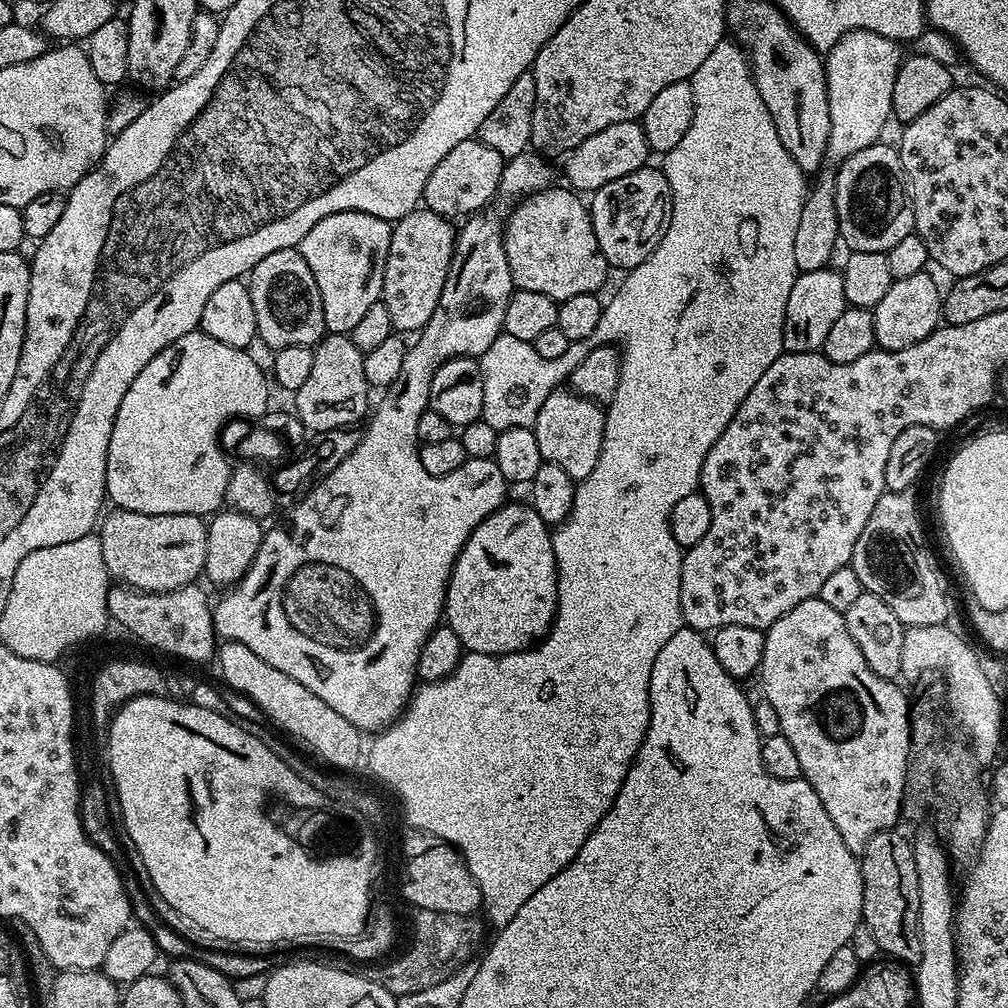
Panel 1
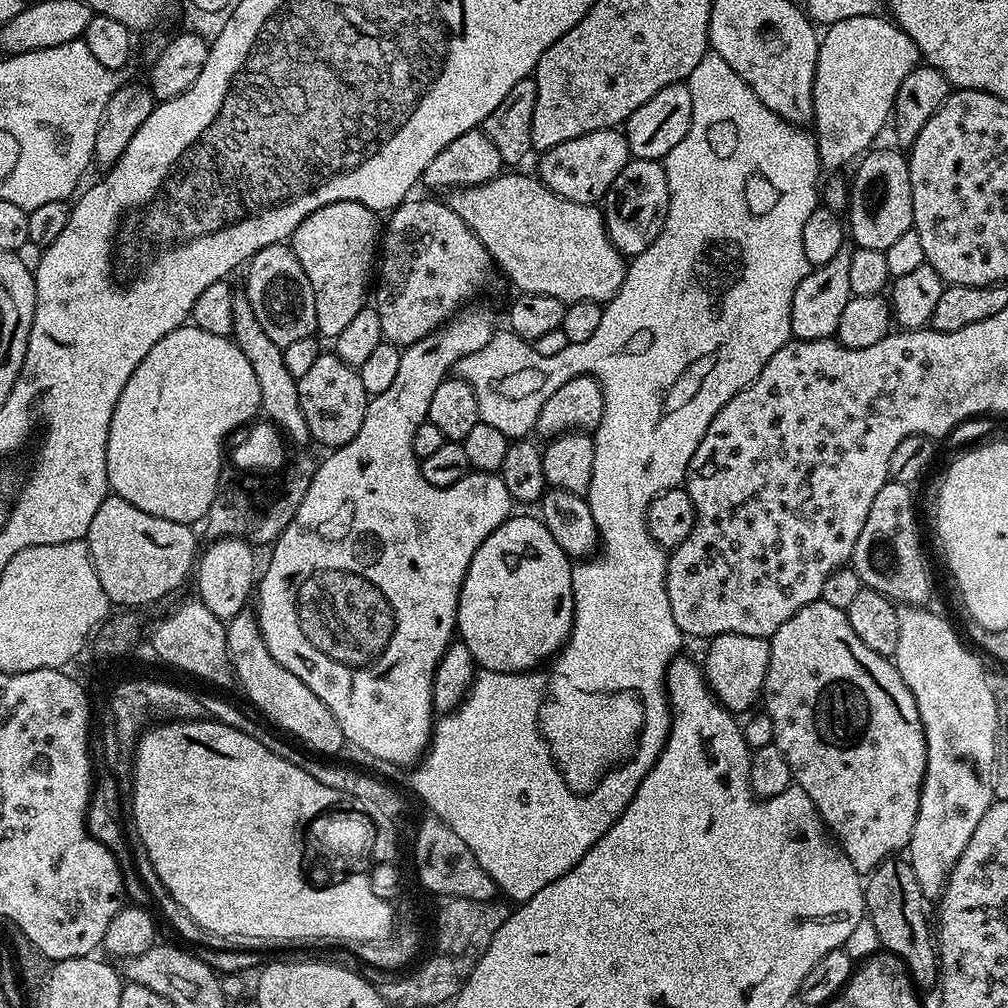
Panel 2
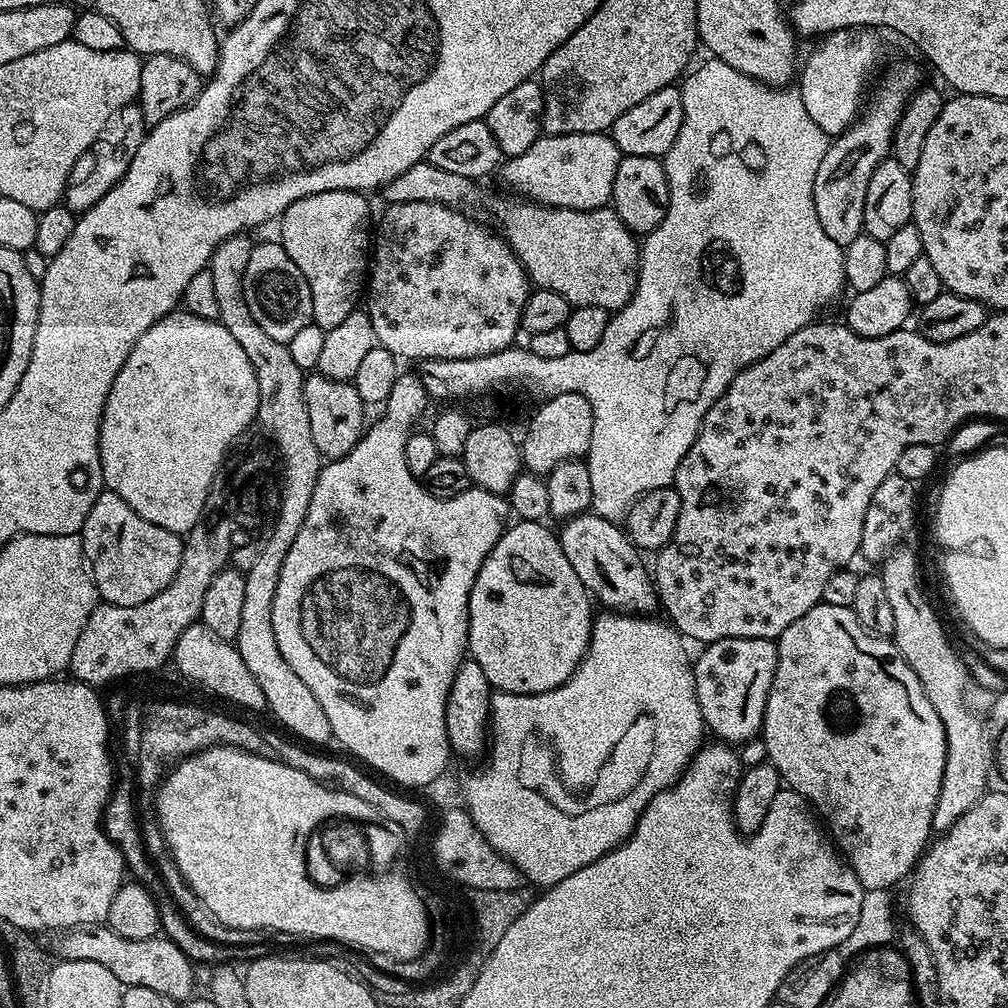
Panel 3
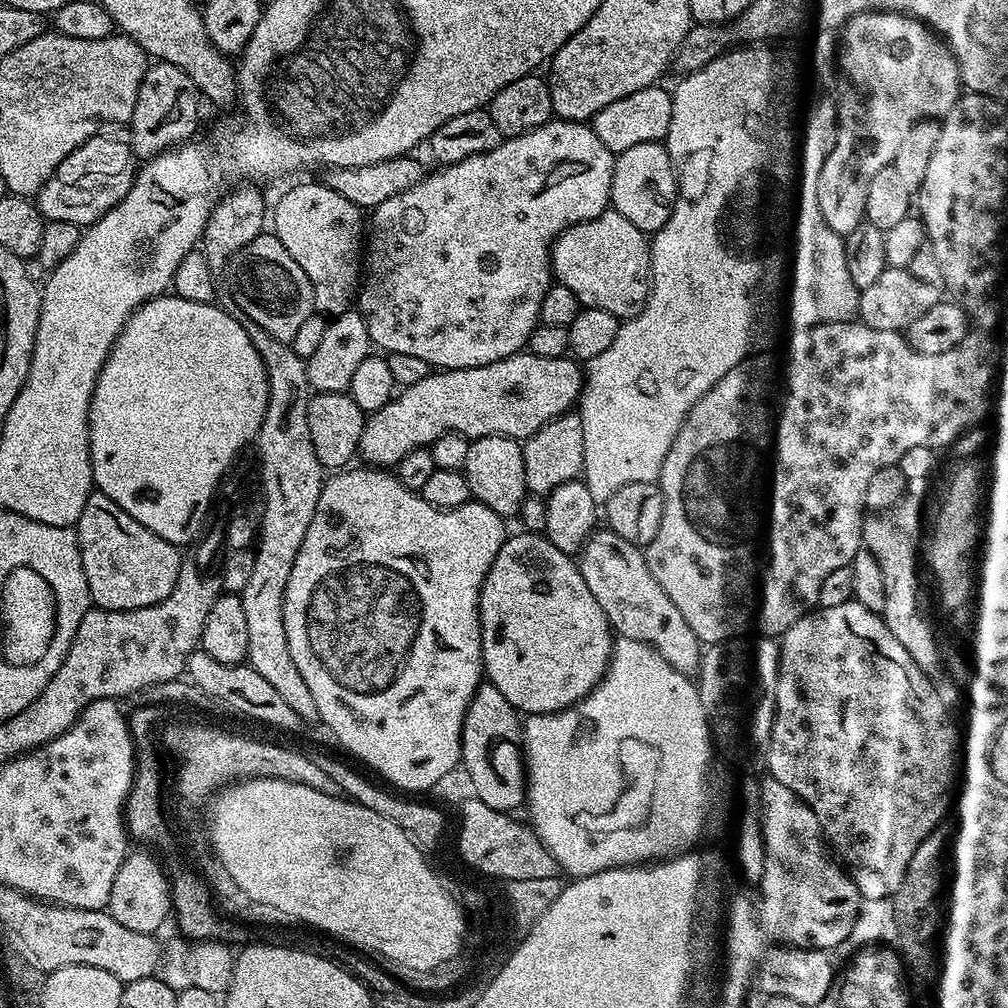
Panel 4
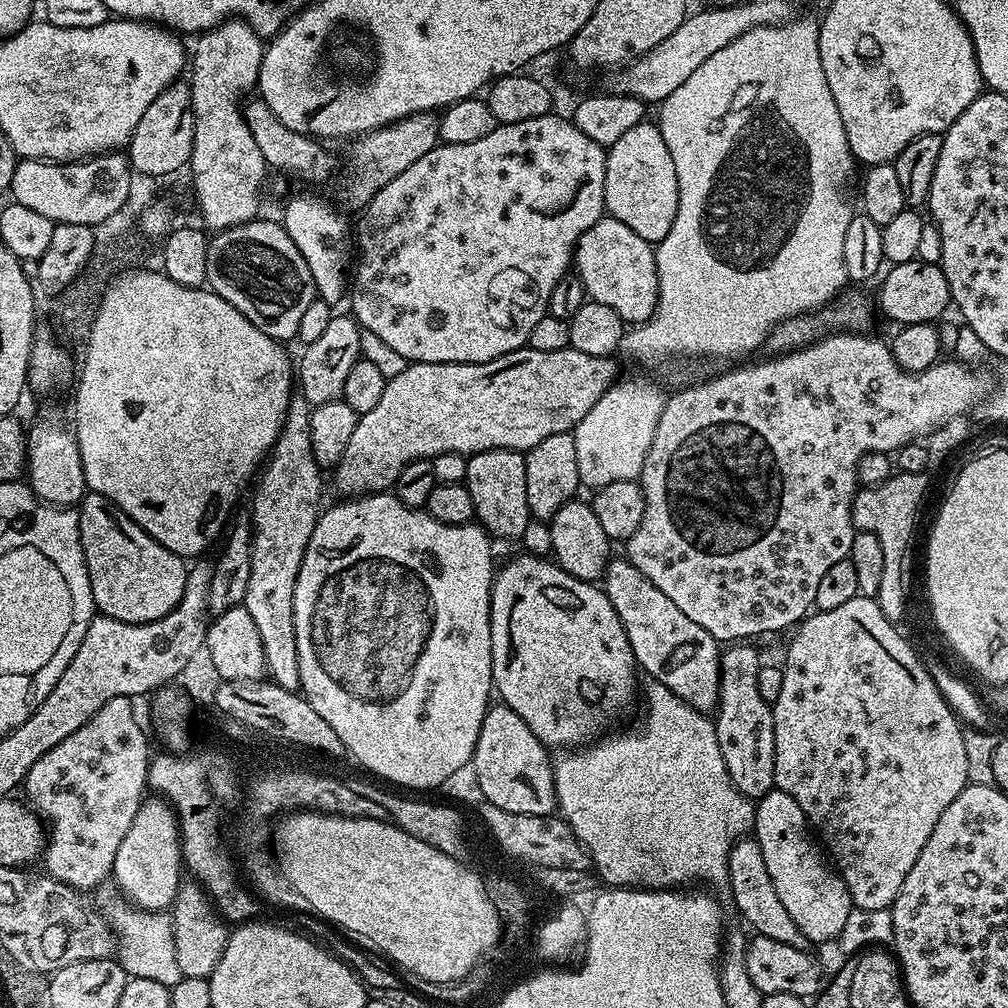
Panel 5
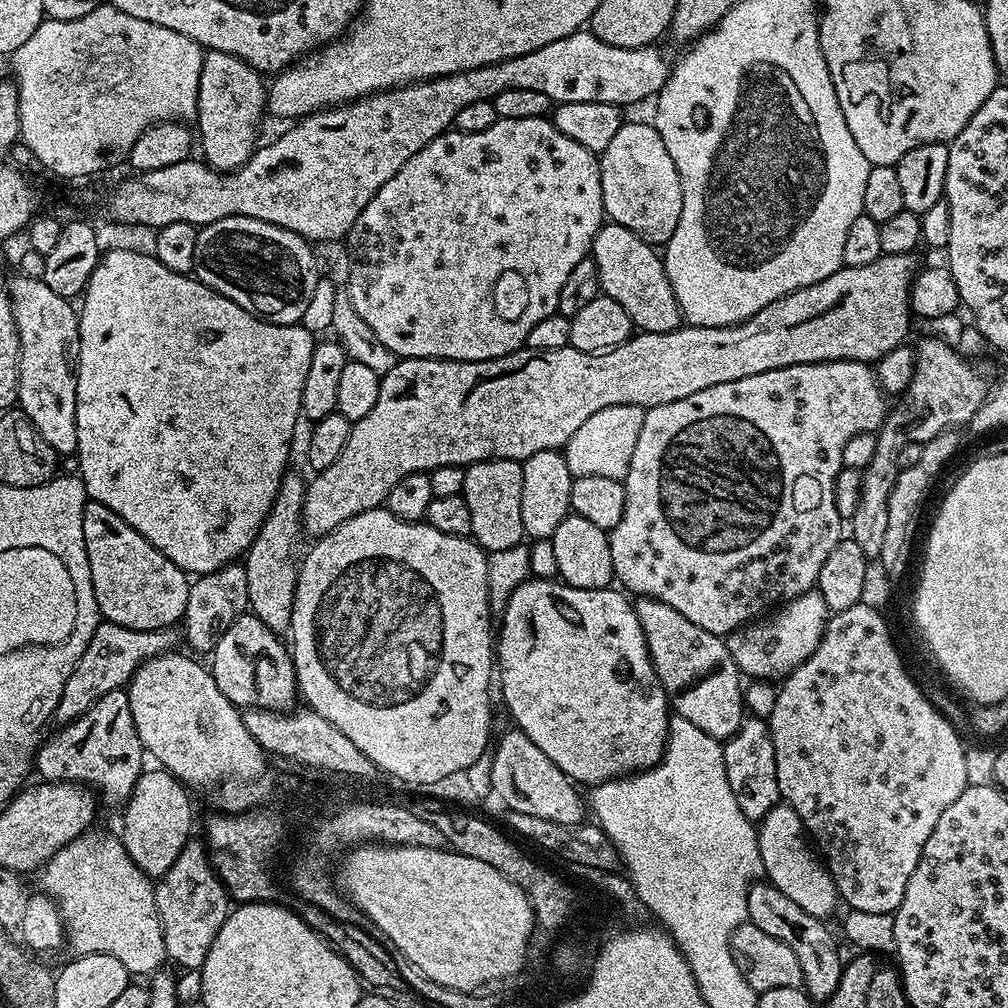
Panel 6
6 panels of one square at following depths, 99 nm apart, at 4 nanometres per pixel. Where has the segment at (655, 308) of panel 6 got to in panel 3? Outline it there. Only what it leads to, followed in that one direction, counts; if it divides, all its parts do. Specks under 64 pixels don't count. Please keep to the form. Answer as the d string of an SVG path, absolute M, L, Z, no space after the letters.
M524 198L512 199L516 200L500 200L496 204L498 228L536 288L554 290L554 294L562 294L566 302L578 308L602 306L609 314L630 302L636 289L636 276L640 273L640 244L617 212L608 206L590 210L550 208L547 204L529 202Z

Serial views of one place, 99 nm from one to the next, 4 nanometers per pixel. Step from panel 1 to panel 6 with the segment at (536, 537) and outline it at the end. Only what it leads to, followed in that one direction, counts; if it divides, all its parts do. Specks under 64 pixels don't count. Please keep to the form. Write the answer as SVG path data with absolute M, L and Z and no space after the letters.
M559 579L525 580L524 584L510 594L509 602L499 617L498 639L494 644L494 664L498 669L498 692L500 688L501 694L504 695L504 704L508 707L513 722L516 723L513 725L524 732L526 738L530 738L530 742L534 742L534 746L538 746L538 750L542 750L542 754L546 754L546 758L550 758L550 762L554 762L554 766L558 766L558 770L562 770L562 774L569 776L577 785L595 786L607 780L643 772L646 768L653 768L664 757L664 747L668 741L670 705L656 677L648 653L648 643L642 634L642 626L638 622L633 601L623 591L612 586L598 590L582 590Z

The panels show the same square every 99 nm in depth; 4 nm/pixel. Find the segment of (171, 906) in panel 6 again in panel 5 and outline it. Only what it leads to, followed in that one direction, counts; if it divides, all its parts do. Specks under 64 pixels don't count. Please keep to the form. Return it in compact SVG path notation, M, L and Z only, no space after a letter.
M195 882L181 883L180 889L170 909L172 929L174 930L174 954L178 958L178 970L181 976L207 978L226 950L230 931L229 925L220 919L220 913L212 907L212 899Z

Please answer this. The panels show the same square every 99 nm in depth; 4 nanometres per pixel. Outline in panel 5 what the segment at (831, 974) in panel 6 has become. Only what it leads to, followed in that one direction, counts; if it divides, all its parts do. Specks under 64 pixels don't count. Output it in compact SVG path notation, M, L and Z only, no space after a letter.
M741 838L732 845L728 855L727 887L732 888L732 900L737 910L756 927L759 935L774 938L774 942L786 942L795 948L805 947L805 936L794 924L794 918L790 918L786 906L782 906L782 898L778 898L778 890L774 890L774 882L766 870L762 846L755 838Z

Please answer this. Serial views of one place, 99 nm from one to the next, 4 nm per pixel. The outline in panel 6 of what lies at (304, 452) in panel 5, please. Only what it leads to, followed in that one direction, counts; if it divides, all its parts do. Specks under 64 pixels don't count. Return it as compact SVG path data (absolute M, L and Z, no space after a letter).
M285 475L270 514L262 522L254 542L248 547L242 563L246 570L246 590L251 615L257 616L274 633L284 634L292 627L292 603L296 597L298 556L296 543L302 537L305 477Z

